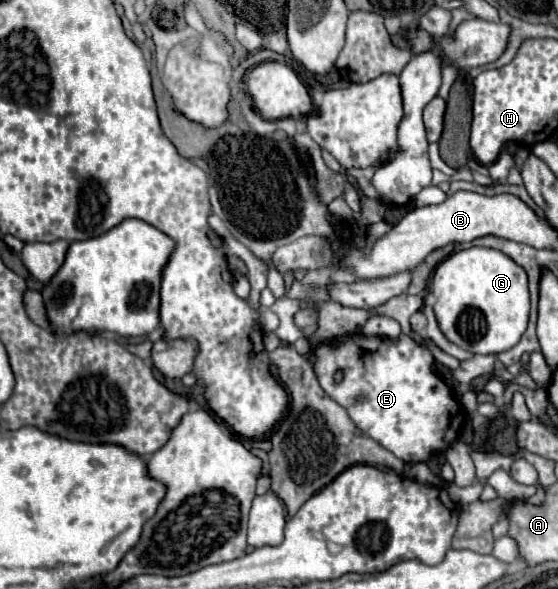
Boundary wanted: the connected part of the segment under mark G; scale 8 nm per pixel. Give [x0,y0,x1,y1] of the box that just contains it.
[430,247,530,355]

